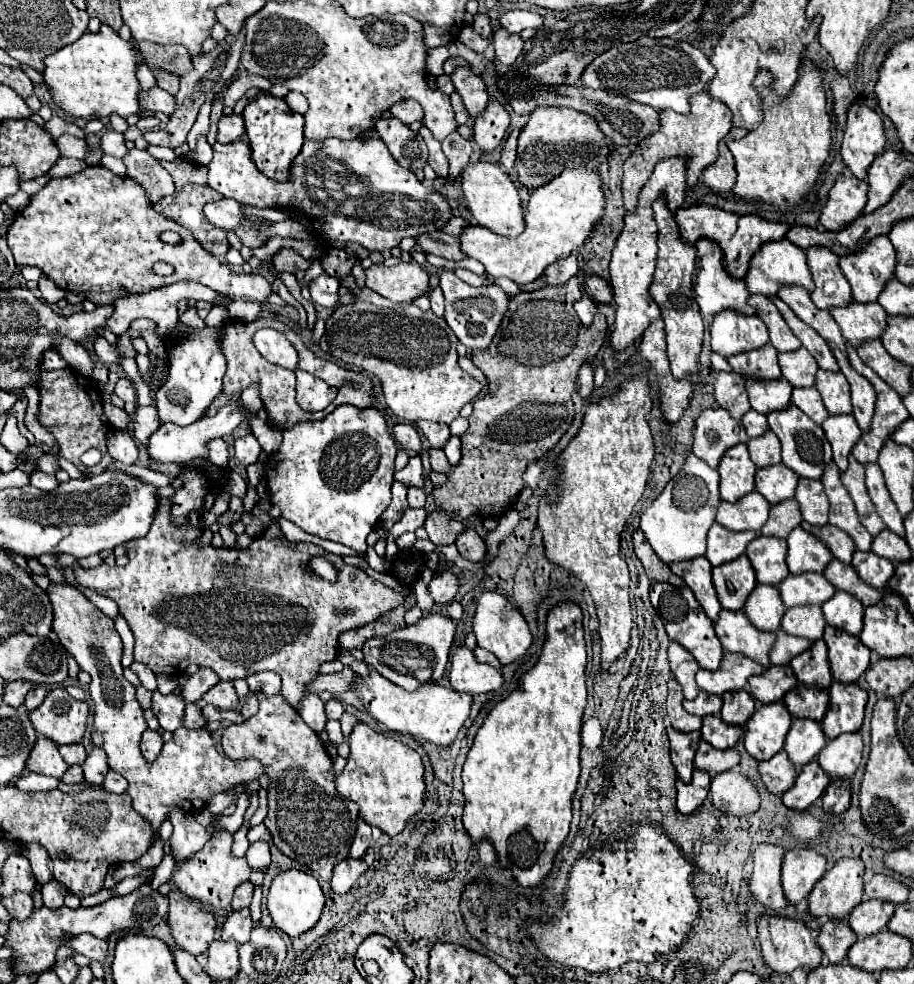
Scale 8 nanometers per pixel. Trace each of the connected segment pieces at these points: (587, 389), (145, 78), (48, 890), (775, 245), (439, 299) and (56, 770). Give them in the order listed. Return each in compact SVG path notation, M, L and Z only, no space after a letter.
M587 360L581 370L579 370L579 382L581 382L581 396L583 398L589 398L591 396L591 390L593 390L593 376L595 376L595 370L593 370L593 362Z
M146 64L138 65L136 76L140 87L155 87L157 84L154 72Z
M49 880L47 884L41 886L41 894L43 894L43 904L49 908L61 908L65 894L69 894L69 890L65 890L65 886L61 886L61 882L57 880Z
M787 238L777 240L777 242L765 242L765 246L761 246L761 250L757 250L757 254L753 254L745 282L747 282L747 288L751 294L763 294L763 296L777 294L777 290L781 286L791 286L791 284L803 286L809 292L815 288L809 266L807 266L805 250L799 246L793 246Z
M433 288L429 292L429 300L431 300L431 310L439 316L443 316L443 294L441 294L441 288Z
M39 738L29 754L29 762L27 762L27 768L31 772L37 772L37 774L43 774L43 776L53 776L53 778L61 778L67 770L67 764L65 760L61 758L59 750L57 750L57 744L51 742L49 738Z

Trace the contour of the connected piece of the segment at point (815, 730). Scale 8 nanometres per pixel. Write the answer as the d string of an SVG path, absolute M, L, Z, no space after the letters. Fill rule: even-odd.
M793 718L783 750L789 754L789 760L795 764L795 768L801 770L807 762L817 758L825 744L827 738L821 730L821 722L813 722L809 718Z

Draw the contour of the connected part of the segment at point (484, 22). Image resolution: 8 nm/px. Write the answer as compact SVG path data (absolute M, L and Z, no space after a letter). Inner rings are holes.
M477 14L475 22L473 22L473 30L481 36L481 38L489 38L491 36L491 24L489 18L485 14Z

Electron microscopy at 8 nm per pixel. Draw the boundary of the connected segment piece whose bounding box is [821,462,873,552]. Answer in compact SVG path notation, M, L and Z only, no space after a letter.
M829 462L829 466L825 466L825 474L821 476L821 482L825 486L825 494L831 504L829 506L829 522L833 526L845 530L853 538L853 542L859 550L863 550L863 552L871 550L873 536L861 526L855 506L853 506L853 500L849 498L847 490L841 486L839 468L835 462Z

